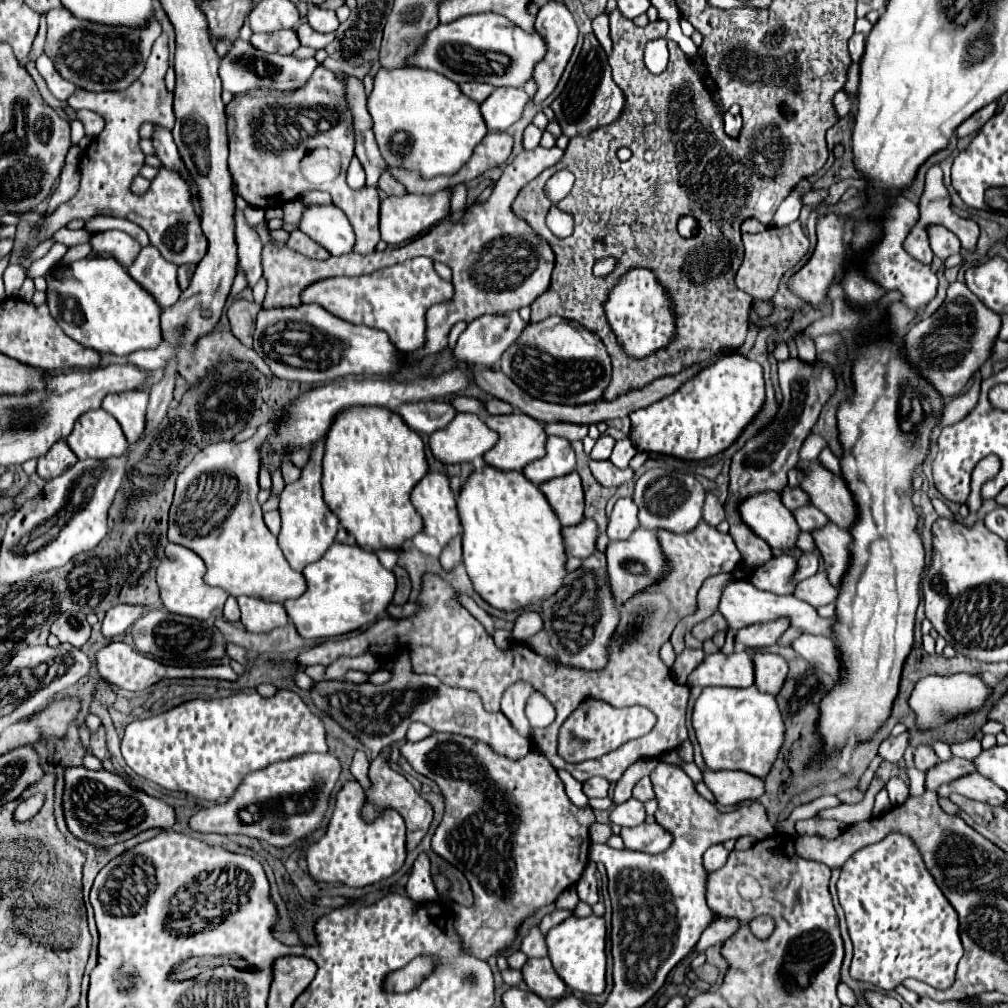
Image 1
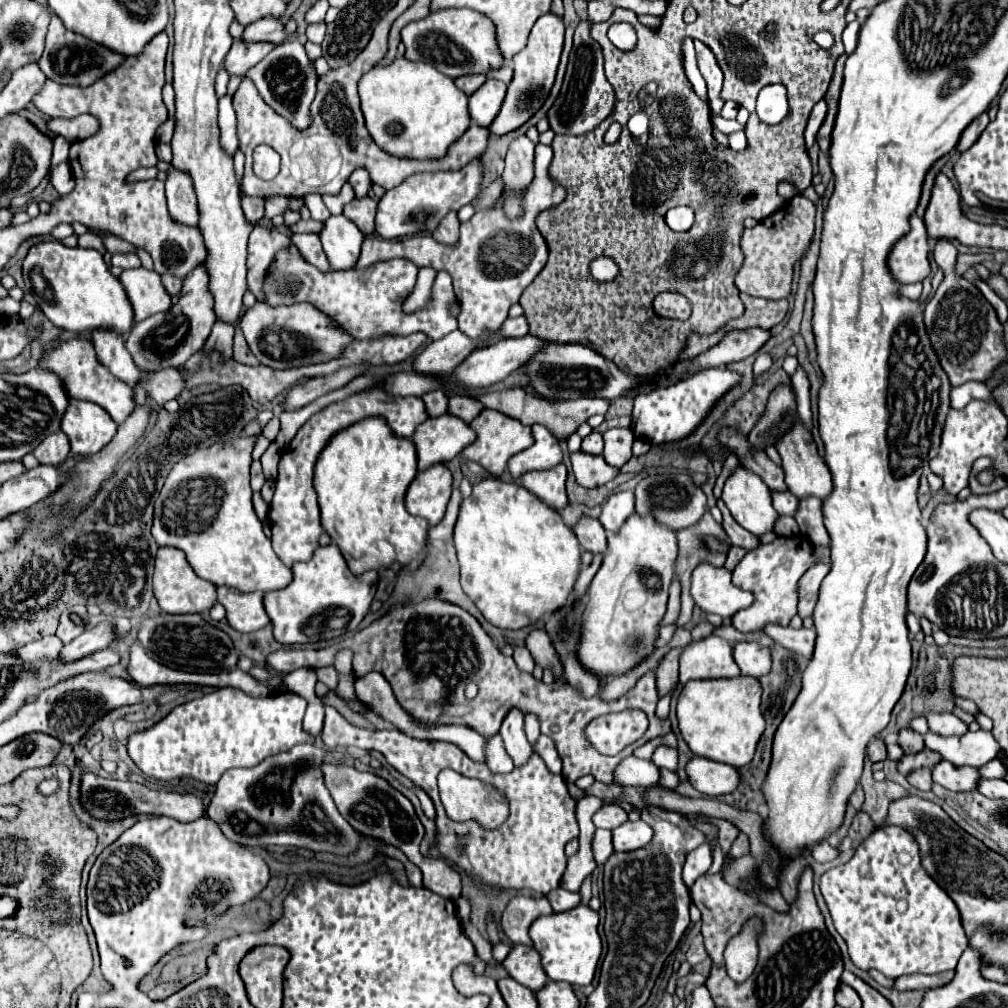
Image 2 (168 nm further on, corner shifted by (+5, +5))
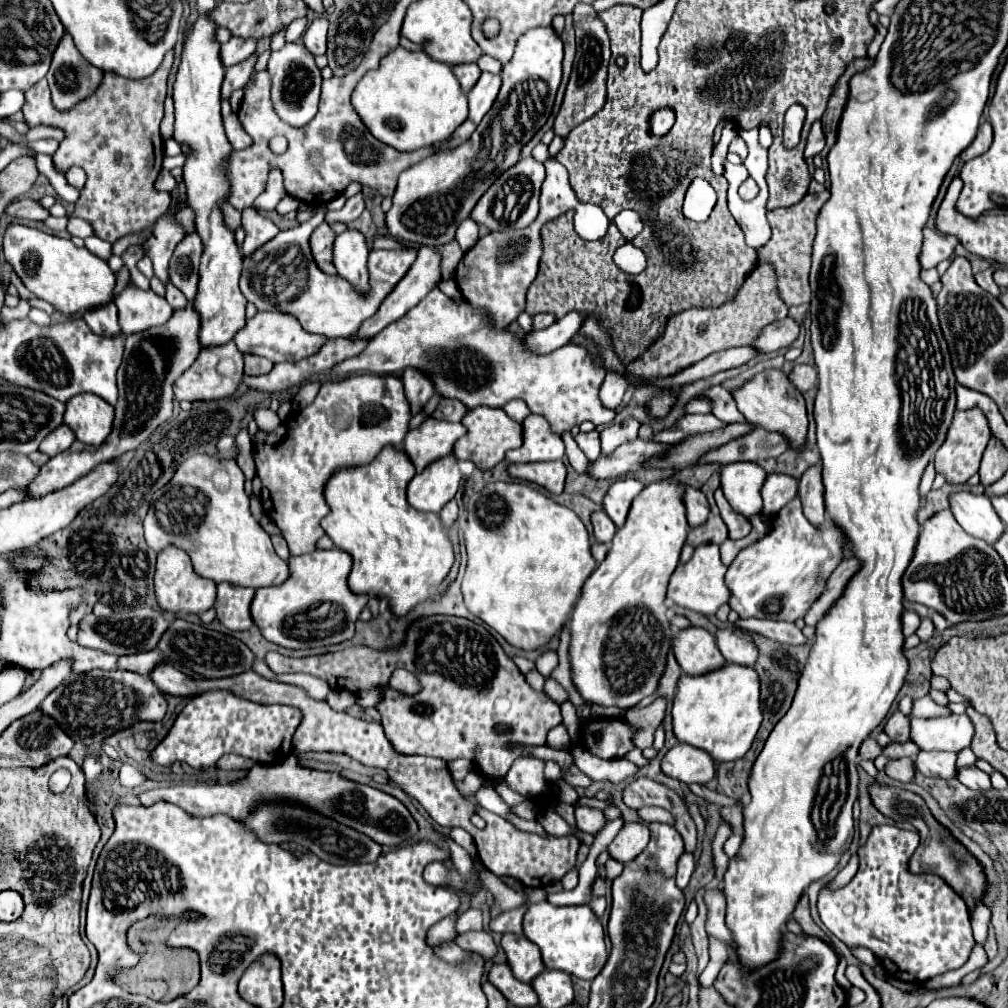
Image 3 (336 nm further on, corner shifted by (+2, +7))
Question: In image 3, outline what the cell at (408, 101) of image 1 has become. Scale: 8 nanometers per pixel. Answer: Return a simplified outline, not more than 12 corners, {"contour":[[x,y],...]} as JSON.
{"contour":[[404,47],[352,93],[378,141],[446,141],[468,119],[450,65]]}

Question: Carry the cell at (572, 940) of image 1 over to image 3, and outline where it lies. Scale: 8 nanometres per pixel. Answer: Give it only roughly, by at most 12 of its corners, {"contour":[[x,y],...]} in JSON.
{"contour":[[530,903],[524,935],[546,969],[592,981],[608,953],[588,905]]}

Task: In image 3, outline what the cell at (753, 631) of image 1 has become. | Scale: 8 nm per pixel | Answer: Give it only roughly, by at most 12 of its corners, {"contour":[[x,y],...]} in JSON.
{"contour":[[800,499],[726,571],[740,617],[796,621],[842,561],[846,535]]}

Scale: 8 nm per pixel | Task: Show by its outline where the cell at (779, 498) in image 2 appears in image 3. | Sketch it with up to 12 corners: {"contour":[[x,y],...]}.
{"contour":[[768,473],[762,517],[776,515],[794,495],[798,483],[784,473]]}

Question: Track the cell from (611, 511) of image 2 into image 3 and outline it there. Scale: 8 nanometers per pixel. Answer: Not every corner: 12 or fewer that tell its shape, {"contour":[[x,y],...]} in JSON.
{"contour":[[618,479],[604,497],[604,511],[622,527],[632,499],[644,489],[638,479]]}

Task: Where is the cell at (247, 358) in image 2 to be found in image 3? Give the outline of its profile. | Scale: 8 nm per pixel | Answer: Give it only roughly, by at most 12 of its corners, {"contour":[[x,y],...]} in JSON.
{"contour":[[246,355],[244,371],[250,377],[266,375],[274,367],[268,359]]}

